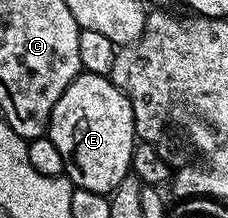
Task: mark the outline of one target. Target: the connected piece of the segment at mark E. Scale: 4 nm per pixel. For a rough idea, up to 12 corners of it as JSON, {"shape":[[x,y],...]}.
{"shape":[[81,71],[46,135],[75,187],[110,194],[138,143],[130,102]]}

